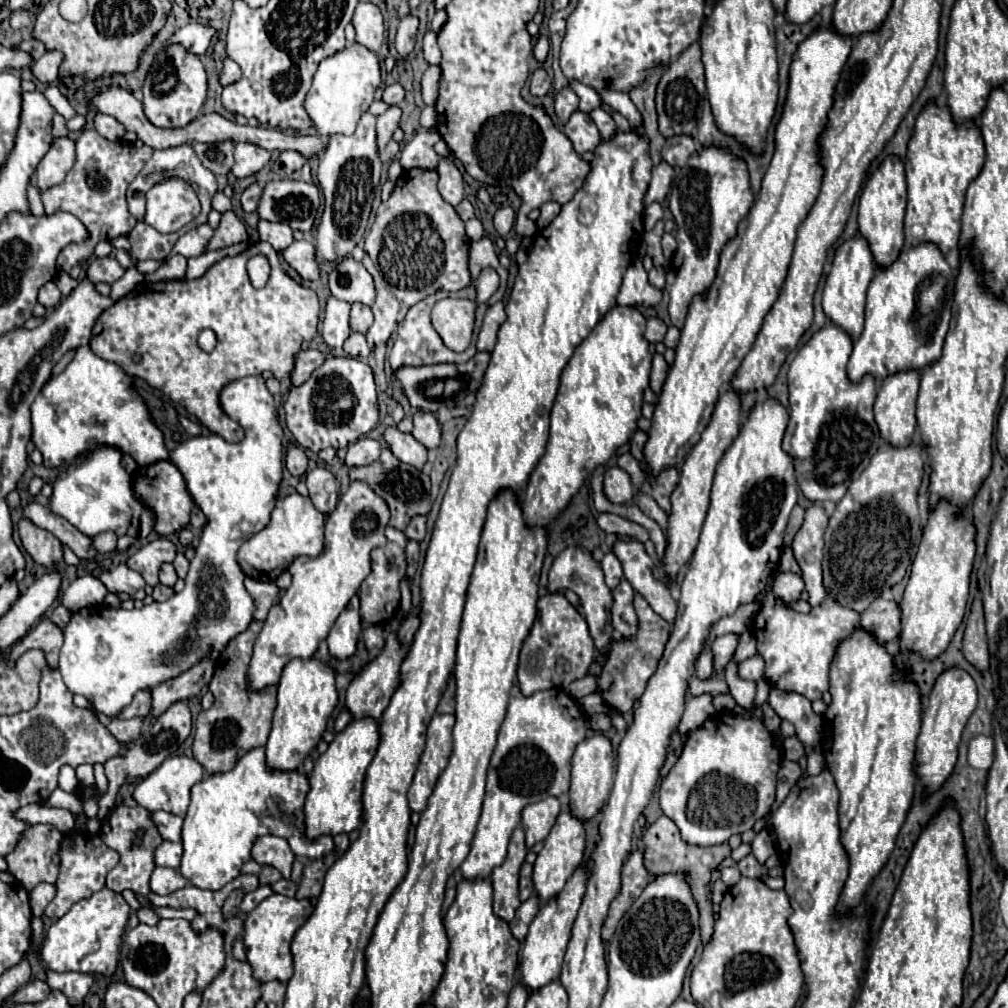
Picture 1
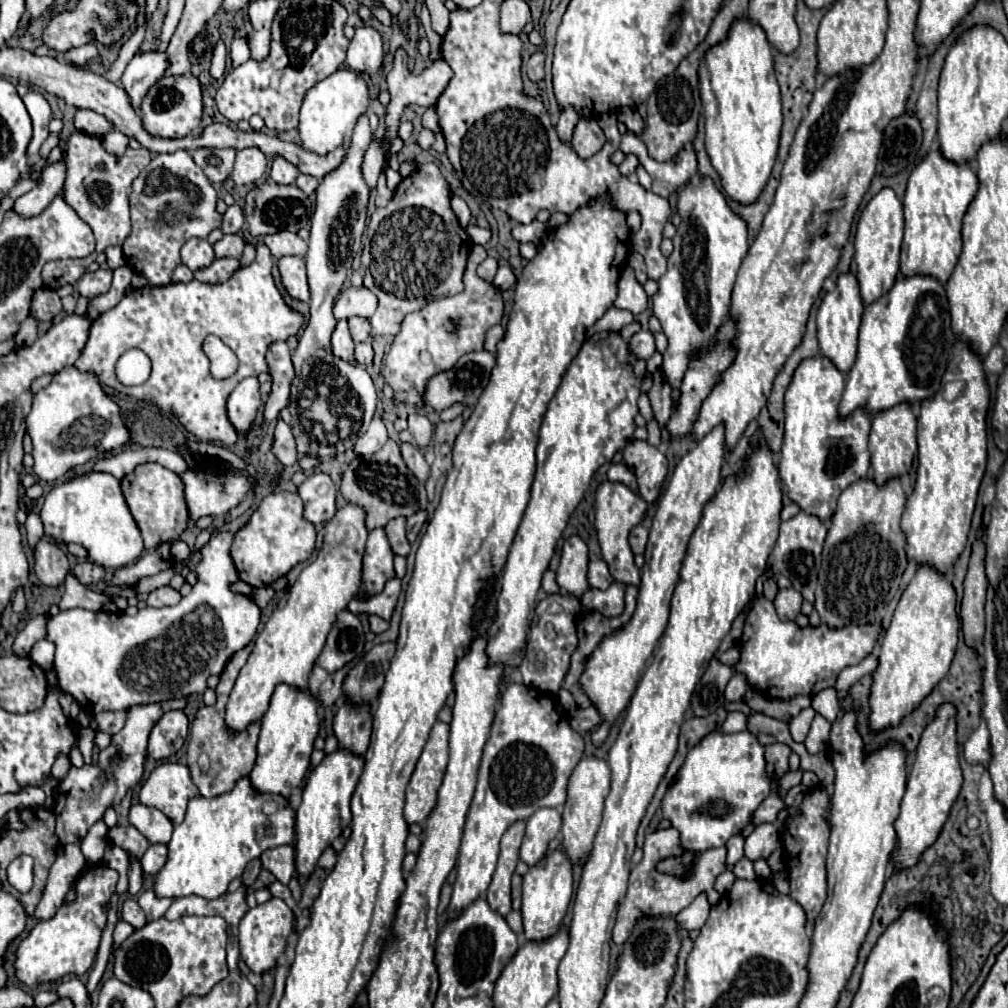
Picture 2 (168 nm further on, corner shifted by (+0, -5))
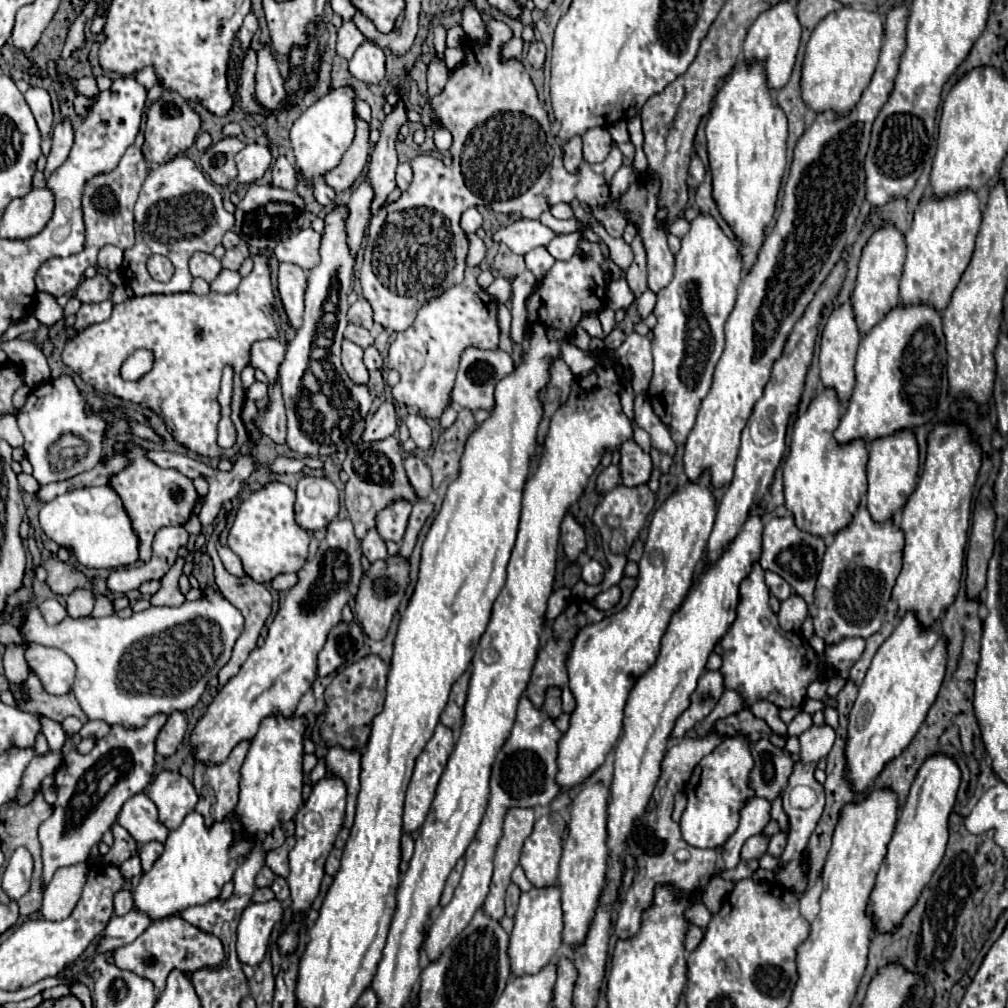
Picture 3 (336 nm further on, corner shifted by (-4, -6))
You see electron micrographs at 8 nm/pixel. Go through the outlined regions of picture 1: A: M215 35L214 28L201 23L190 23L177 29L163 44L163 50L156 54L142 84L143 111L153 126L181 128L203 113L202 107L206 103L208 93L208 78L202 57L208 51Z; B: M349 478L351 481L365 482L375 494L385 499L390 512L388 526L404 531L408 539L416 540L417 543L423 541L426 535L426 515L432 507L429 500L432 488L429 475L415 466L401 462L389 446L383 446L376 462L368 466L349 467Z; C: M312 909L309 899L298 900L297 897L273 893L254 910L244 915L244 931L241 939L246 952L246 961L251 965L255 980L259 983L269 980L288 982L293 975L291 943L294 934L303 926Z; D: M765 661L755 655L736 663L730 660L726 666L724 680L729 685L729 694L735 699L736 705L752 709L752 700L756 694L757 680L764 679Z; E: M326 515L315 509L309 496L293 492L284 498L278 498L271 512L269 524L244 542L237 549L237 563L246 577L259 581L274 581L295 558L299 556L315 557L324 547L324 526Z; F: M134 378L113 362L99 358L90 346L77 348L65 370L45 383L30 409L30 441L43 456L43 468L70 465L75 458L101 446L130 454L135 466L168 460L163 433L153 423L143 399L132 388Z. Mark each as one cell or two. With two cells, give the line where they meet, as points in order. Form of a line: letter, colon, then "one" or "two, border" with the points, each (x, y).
A: two, border (163, 49), (177, 44), (190, 53), (196, 54), (201, 59)
B: two, border (425, 515), (418, 514), (414, 516), (407, 523), (404, 530)
C: one
D: two, border (738, 663), (736, 673), (743, 679), (751, 680), (755, 683)
E: one
F: one

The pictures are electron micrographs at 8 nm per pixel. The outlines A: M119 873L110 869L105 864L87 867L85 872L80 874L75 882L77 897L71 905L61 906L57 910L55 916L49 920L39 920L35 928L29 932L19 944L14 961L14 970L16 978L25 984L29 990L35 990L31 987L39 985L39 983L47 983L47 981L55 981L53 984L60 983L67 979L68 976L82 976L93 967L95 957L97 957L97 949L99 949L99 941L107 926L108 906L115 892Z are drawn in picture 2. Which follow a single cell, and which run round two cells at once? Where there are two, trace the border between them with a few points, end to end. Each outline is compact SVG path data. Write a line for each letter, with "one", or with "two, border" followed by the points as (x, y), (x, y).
A: one

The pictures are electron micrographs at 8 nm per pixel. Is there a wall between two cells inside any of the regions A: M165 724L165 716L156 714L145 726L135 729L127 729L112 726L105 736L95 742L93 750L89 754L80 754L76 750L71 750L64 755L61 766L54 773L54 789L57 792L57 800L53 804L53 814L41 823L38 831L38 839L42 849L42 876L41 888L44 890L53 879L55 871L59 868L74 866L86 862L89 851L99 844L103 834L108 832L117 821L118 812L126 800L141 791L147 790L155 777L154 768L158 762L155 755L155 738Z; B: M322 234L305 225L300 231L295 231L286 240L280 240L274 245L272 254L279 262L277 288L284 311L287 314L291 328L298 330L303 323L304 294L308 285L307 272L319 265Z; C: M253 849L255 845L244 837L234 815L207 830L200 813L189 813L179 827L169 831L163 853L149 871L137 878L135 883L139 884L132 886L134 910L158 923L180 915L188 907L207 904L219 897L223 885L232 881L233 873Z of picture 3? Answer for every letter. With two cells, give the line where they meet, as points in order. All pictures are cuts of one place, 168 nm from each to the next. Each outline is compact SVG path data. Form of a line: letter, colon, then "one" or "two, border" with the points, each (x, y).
A: one
B: two, border (279, 263), (294, 263), (307, 271)
C: one

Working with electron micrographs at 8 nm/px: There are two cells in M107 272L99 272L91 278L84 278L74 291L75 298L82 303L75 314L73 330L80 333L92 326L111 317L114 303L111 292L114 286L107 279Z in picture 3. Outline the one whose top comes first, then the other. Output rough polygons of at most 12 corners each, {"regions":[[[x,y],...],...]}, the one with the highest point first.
{"regions":[[[107,272],[84,278],[74,291],[82,304],[111,299]],[[110,299],[82,304],[75,314],[74,332],[109,319]]]}

